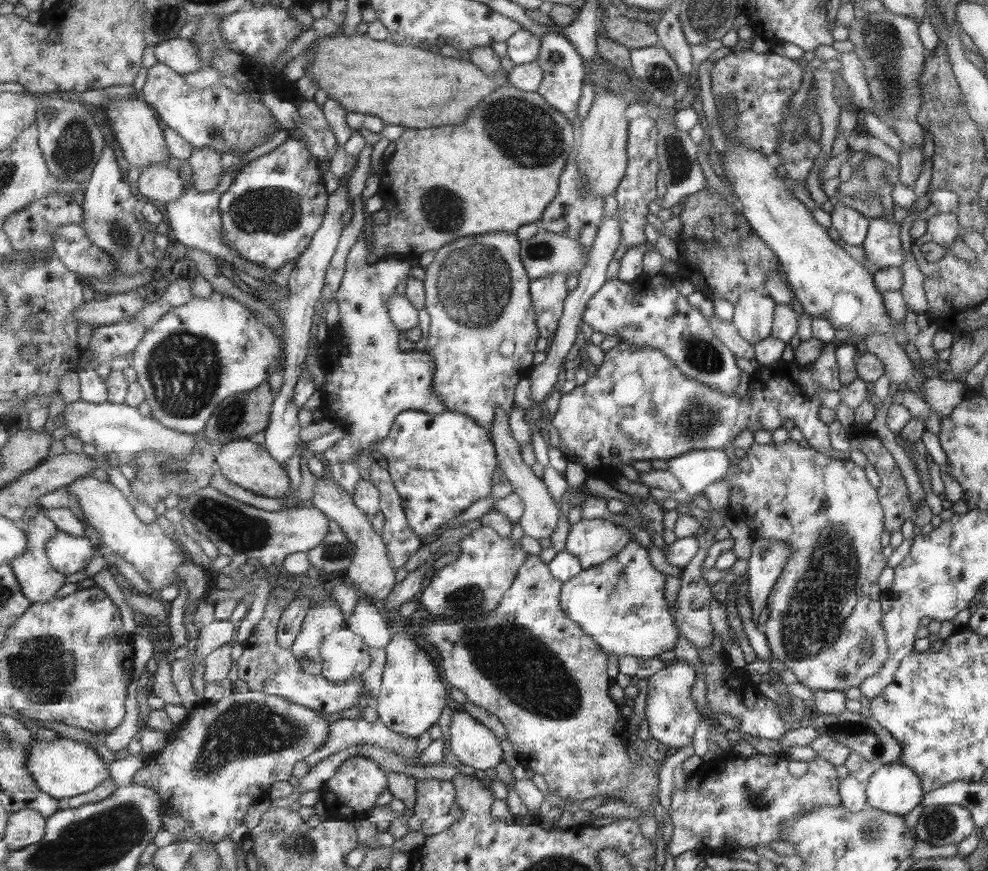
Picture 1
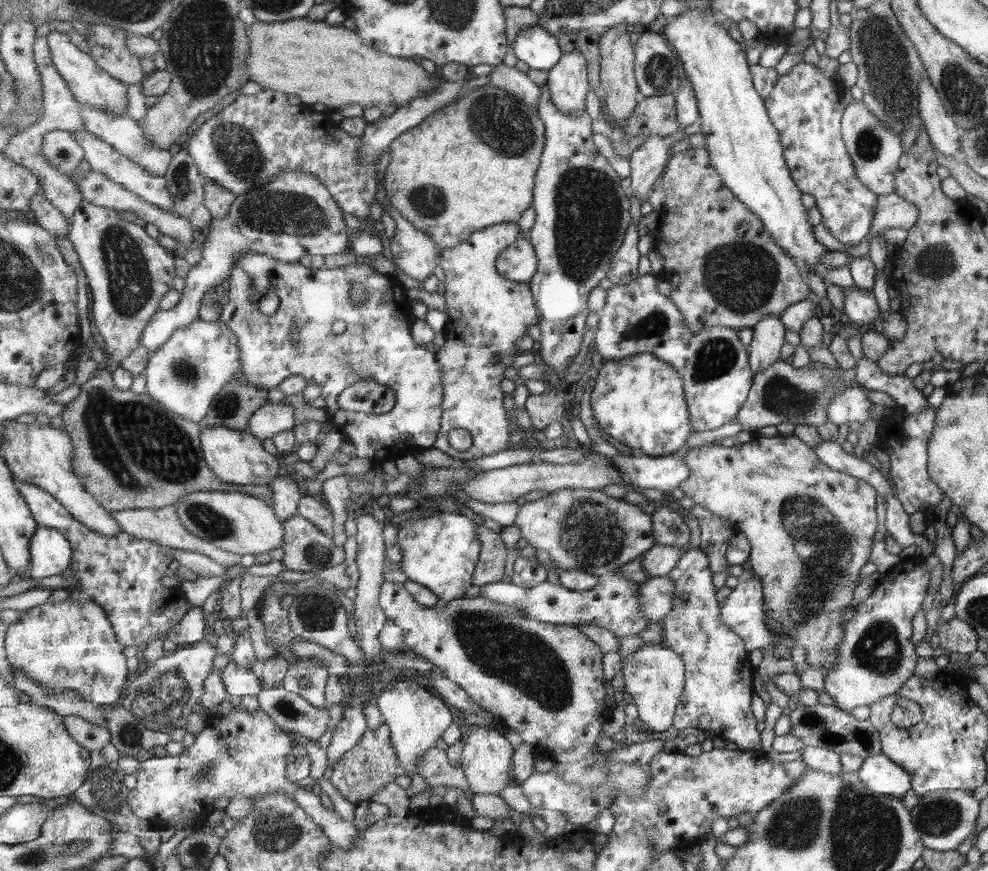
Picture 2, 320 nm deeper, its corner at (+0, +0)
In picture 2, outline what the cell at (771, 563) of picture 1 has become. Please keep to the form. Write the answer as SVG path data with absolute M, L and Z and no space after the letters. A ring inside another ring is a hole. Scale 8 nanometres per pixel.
M746 572L737 576L737 579L737 585L731 589L723 600L718 617L724 622L727 629L731 629L733 633L741 638L741 641L745 642L745 648L749 652L757 650L757 648L767 649L772 646L771 640L775 640L775 638L769 636L772 633L766 628L764 621L765 610L760 580Z

